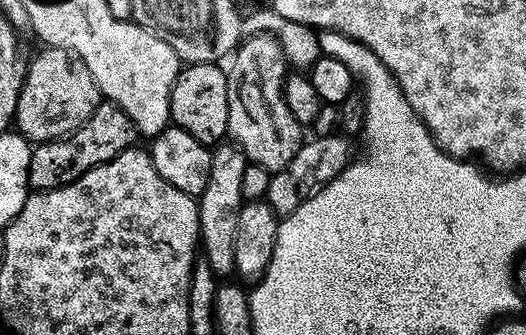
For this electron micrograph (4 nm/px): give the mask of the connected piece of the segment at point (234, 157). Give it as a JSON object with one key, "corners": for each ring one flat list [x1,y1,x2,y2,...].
{"corners":[[220,144,212,150,210,160,210,180,198,195,198,224,200,225,200,244,203,258,218,276,236,274,234,264,234,240,238,233,238,212,243,208,242,172,246,172,249,161,235,144]]}

